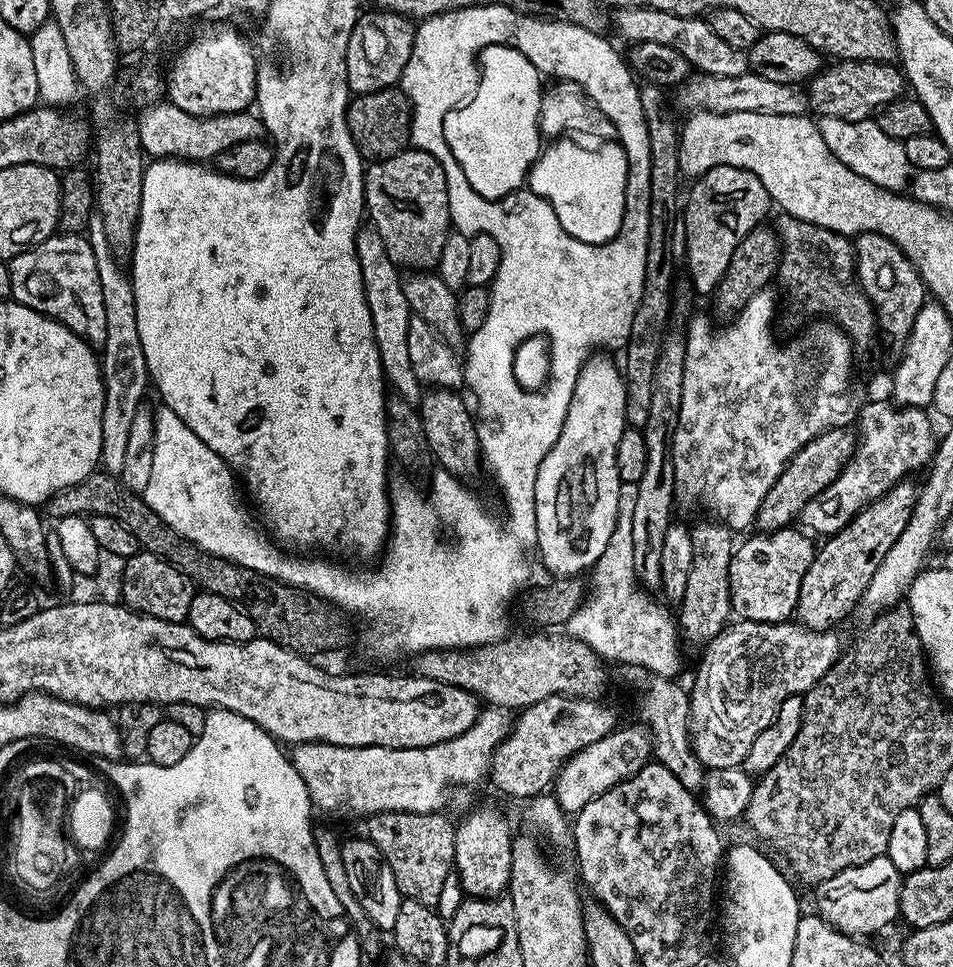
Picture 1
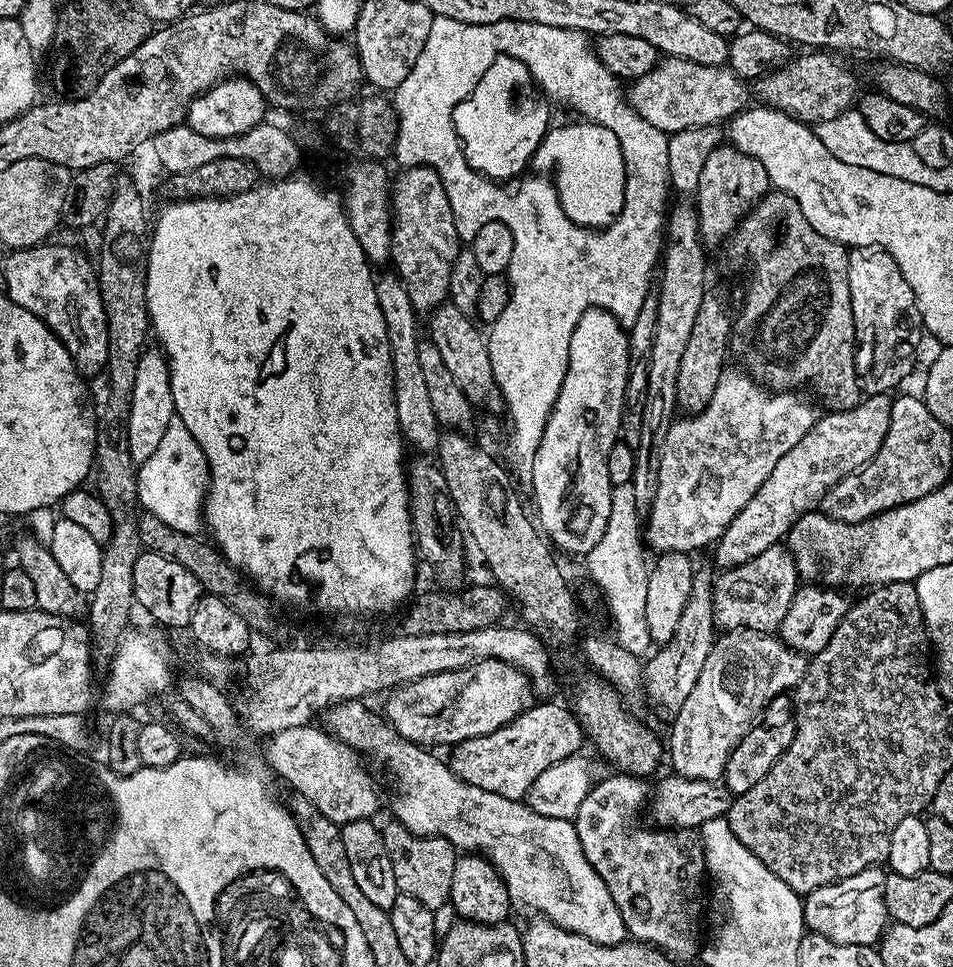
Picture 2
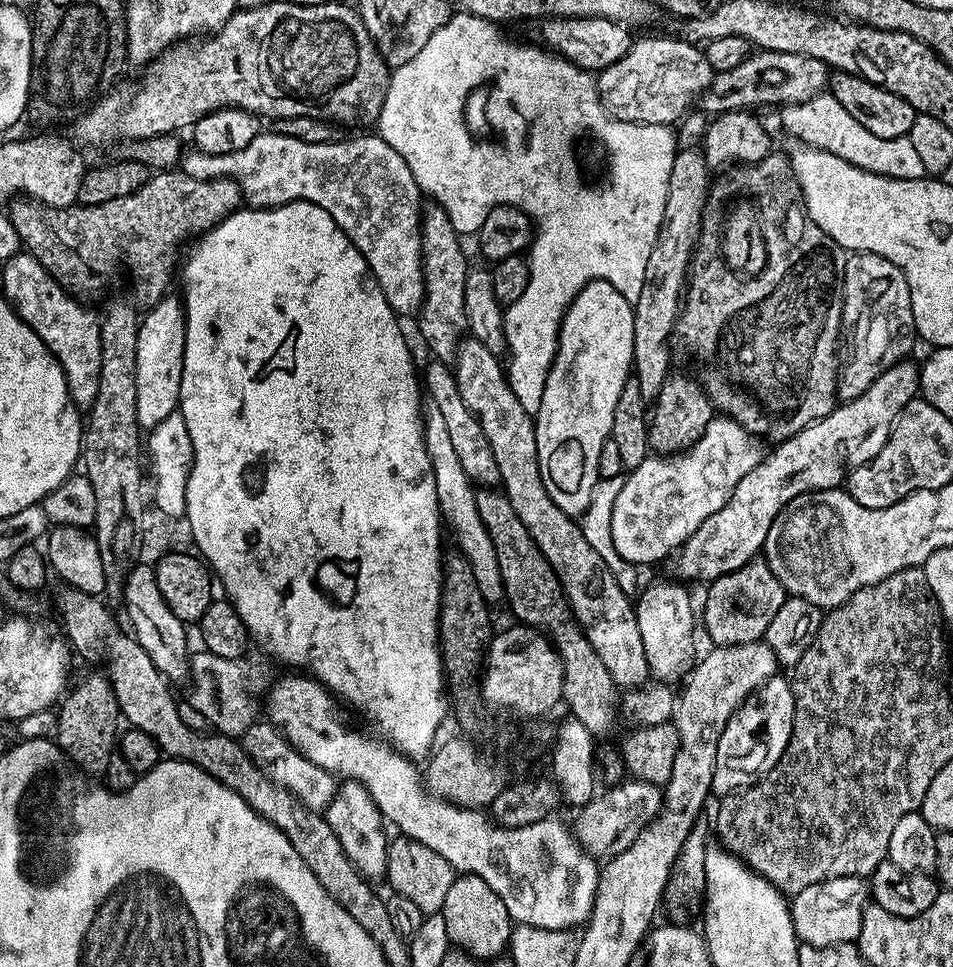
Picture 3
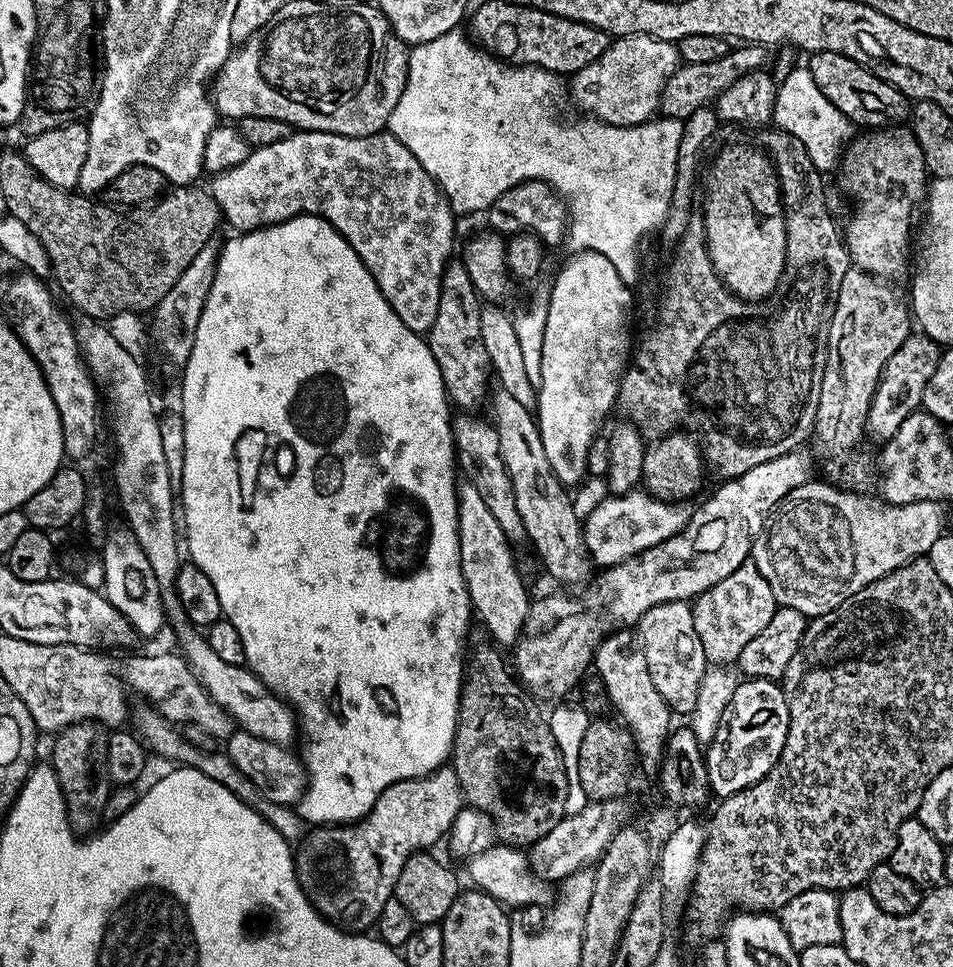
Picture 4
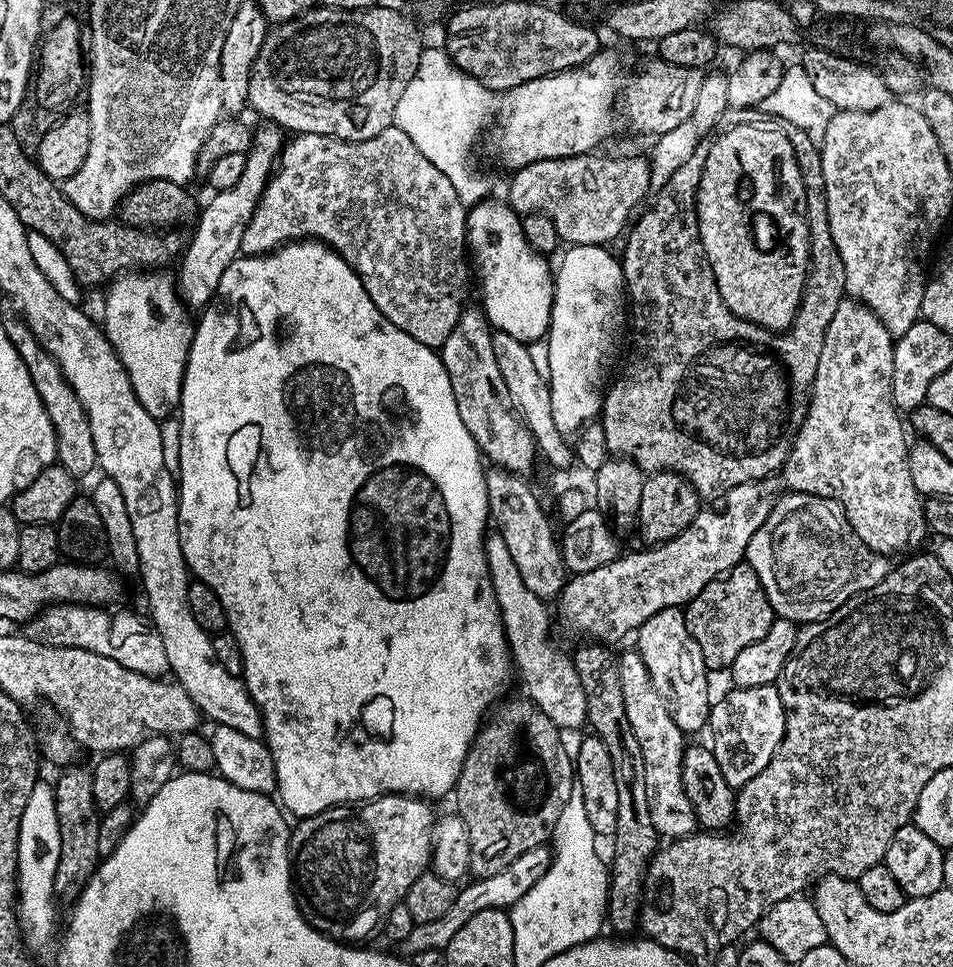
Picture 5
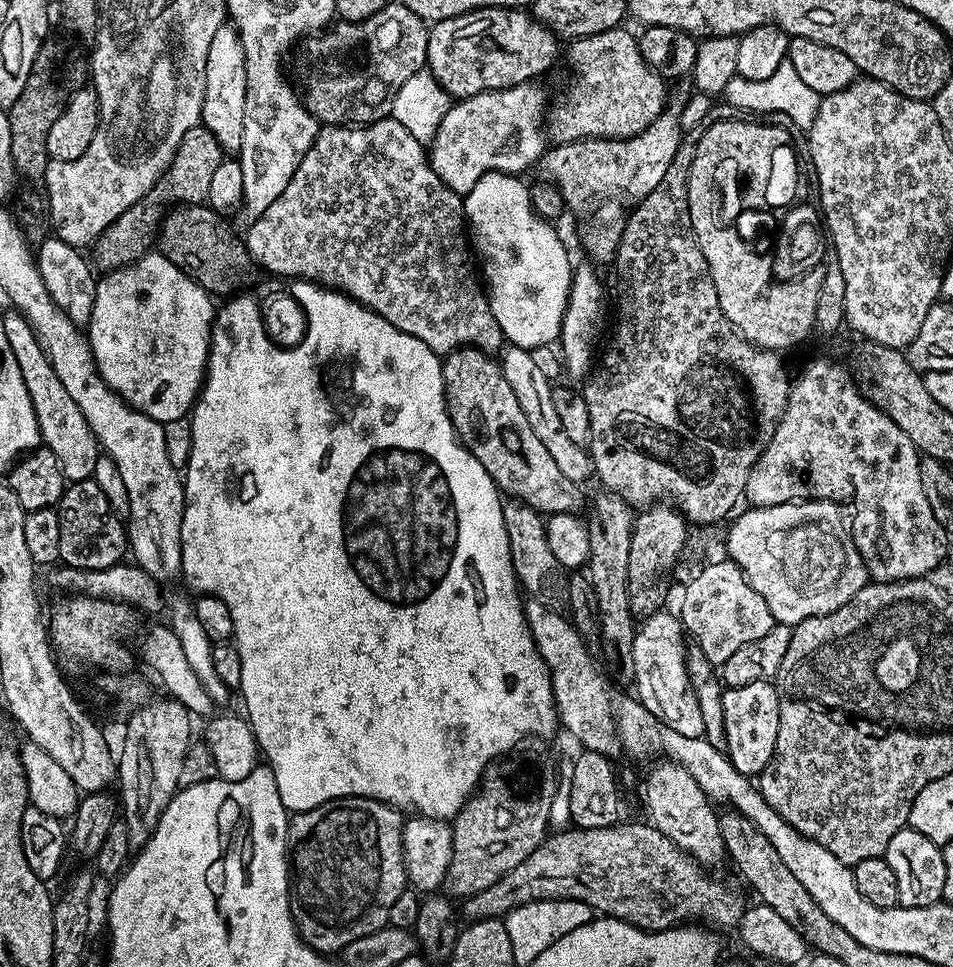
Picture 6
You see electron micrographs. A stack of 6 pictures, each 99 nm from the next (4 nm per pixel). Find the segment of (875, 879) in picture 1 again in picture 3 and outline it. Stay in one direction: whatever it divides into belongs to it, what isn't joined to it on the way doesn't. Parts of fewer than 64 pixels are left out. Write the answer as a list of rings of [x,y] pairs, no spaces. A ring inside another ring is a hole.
[[[843,876],[806,886],[806,890],[802,890],[790,900],[797,941],[819,948],[859,941],[862,914],[869,903],[869,885],[858,876]]]

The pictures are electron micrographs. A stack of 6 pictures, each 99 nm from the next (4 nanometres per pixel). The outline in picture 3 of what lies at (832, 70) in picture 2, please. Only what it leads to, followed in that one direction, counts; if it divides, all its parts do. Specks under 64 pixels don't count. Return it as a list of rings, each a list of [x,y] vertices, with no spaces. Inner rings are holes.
[[[753,51],[734,70],[717,72],[710,86],[699,97],[701,104],[711,114],[736,112],[739,110],[760,110],[763,104],[801,104],[821,95],[829,87],[830,69],[818,58],[785,52]]]

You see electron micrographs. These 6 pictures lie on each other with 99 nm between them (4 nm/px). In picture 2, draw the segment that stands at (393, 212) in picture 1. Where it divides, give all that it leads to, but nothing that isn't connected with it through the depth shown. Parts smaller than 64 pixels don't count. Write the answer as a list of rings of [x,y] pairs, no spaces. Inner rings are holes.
[[[417,166],[403,169],[401,176],[391,181],[392,194],[392,254],[390,262],[395,275],[406,286],[406,294],[410,294],[410,302],[418,314],[430,314],[439,304],[448,300],[452,267],[462,251],[462,234],[456,229],[454,210],[450,210],[450,198],[446,198],[446,186],[442,186],[442,178],[433,168]]]

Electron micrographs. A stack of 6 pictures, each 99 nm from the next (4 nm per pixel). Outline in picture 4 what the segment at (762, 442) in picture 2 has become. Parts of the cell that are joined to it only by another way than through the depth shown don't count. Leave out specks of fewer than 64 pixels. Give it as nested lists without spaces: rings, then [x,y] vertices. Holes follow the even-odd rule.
[[[633,490],[624,496],[609,494],[605,500],[598,502],[590,516],[582,521],[584,529],[584,541],[588,555],[592,557],[592,563],[596,566],[620,564],[626,558],[638,554],[642,550],[650,550],[650,546],[658,546],[664,540],[669,540],[674,534],[678,534],[688,525],[690,515],[689,505],[684,502],[669,502],[654,498],[647,490]]]

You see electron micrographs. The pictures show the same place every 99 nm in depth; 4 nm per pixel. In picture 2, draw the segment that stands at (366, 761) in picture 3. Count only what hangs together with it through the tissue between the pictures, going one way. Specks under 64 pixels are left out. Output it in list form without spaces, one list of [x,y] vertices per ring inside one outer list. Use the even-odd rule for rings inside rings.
[[[342,700],[338,704],[331,705],[323,713],[323,727],[326,729],[329,736],[335,737],[341,744],[345,744],[348,748],[365,757],[373,756],[380,764],[385,764],[392,771],[392,776],[396,779],[398,788],[397,796],[392,800],[392,812],[399,823],[405,824],[407,828],[414,834],[419,836],[441,836],[452,843],[456,849],[464,854],[483,854],[491,864],[496,868],[496,872],[504,879],[504,885],[508,891],[508,896],[512,899],[513,905],[524,908],[533,908],[536,914],[539,914],[545,920],[553,920],[558,926],[562,926],[566,930],[570,930],[574,934],[582,934],[582,938],[590,938],[590,942],[595,944],[622,944],[629,939],[628,927],[622,922],[622,914],[618,910],[618,906],[614,902],[614,898],[610,894],[610,890],[606,886],[606,882],[602,882],[602,878],[594,870],[594,866],[590,866],[590,862],[586,860],[586,854],[582,850],[582,842],[578,840],[576,833],[576,825],[573,821],[563,820],[562,818],[546,818],[546,814],[538,814],[532,808],[529,808],[527,803],[511,800],[510,798],[502,798],[502,794],[494,794],[490,790],[482,790],[478,786],[470,786],[470,782],[462,782],[462,778],[458,778],[452,773],[451,767],[447,763],[444,764],[436,756],[431,756],[427,747],[415,744],[399,736],[394,731],[392,725],[388,723],[379,713],[374,714],[367,708],[367,703],[364,700]]]

